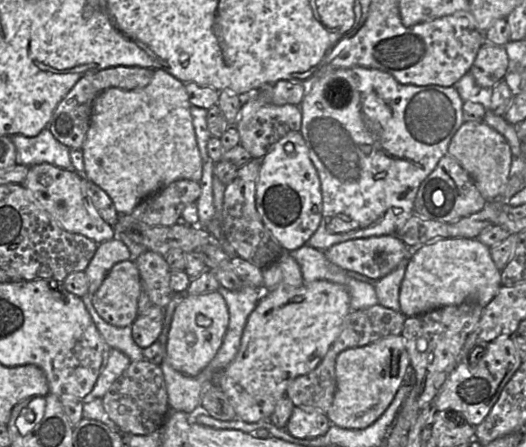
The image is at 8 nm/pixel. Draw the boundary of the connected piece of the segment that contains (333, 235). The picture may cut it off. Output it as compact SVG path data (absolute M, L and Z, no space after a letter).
M364 67L328 70L309 84L304 98L300 104L302 111L300 133L306 141L309 157L315 166L320 179L322 192L322 218L317 230L310 237L308 242L300 248L289 252L300 266L304 283L325 280L344 286L349 293L350 309L352 311L365 309L378 304L375 287L372 283L359 281L351 277L349 273L345 271L345 269L342 269L330 262L326 258L324 251L335 244L351 239L396 234L396 232L406 223L411 215L414 214L414 200L420 184L435 169L439 160L448 154L448 146L452 137L464 123L462 114L463 102L464 100L461 99L461 96L459 95L455 86L444 87L440 85L418 86L413 84L402 84L398 82L391 74L385 71Z

